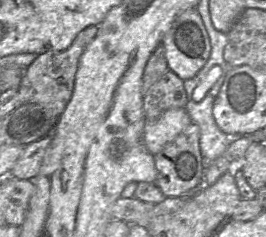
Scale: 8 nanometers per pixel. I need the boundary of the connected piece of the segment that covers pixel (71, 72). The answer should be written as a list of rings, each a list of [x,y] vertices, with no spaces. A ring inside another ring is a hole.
[[[89,26],[77,34],[67,49],[63,51],[48,51],[38,55],[24,69],[23,77],[18,87],[21,104],[37,103],[47,111],[52,112],[53,121],[58,121],[73,94],[79,59],[96,36],[97,31],[97,26]]]

